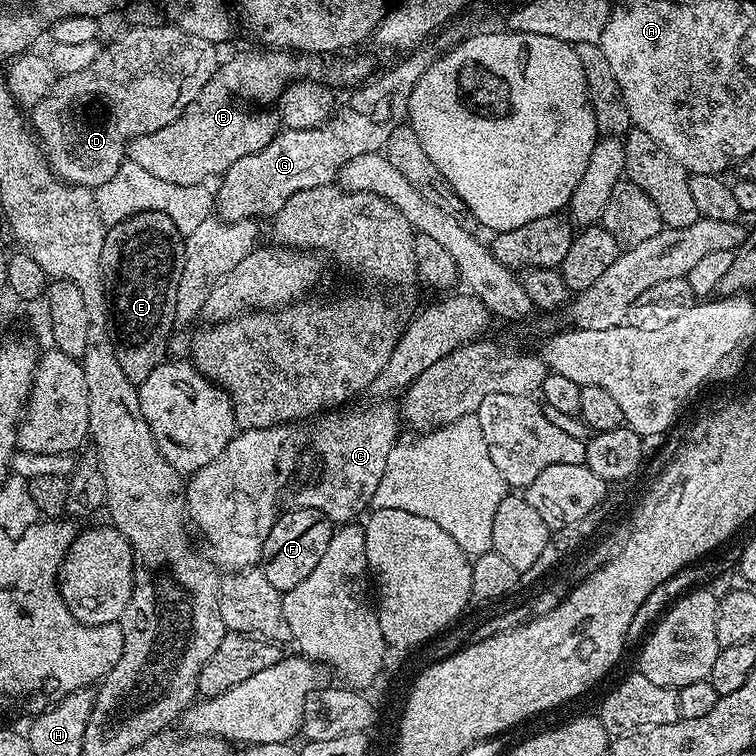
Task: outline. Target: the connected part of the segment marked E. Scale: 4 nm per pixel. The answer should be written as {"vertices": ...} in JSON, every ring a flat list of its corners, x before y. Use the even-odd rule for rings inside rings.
{"vertices":[[140,212,122,222,111,225,104,233,104,286,110,301,110,316,114,321,114,339,118,366,126,373,130,382,139,385,159,364,165,363,168,352,168,339,172,327,177,327,176,303,178,302,178,282,184,269,185,236,161,212],[156,260,161,264,160,276,156,273]]}

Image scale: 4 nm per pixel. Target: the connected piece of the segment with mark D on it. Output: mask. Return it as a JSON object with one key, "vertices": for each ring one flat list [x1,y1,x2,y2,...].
{"vertices":[[165,22,153,28,129,27,127,31,117,44,105,47,100,56,86,66,86,70,60,76,48,97,31,109,32,130,48,158,48,165,68,184,95,190,102,186,102,182,110,182,126,162,128,145,140,136,162,130,162,126,170,126,170,122,179,118,196,101,202,88,216,73,217,45,176,27,175,23]]}

